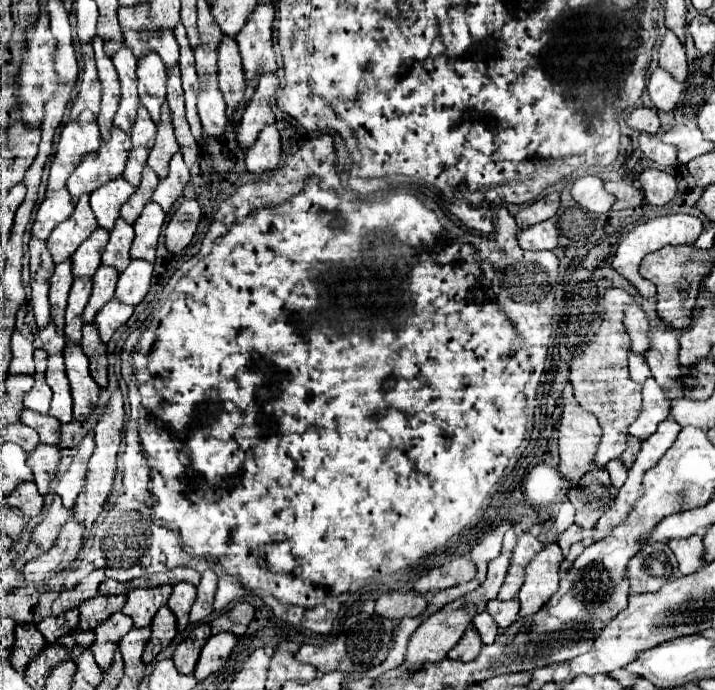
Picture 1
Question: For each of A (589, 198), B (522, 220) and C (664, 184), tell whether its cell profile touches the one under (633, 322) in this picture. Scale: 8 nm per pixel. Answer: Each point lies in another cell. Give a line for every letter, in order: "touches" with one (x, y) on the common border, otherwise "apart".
A: apart
B: apart
C: apart

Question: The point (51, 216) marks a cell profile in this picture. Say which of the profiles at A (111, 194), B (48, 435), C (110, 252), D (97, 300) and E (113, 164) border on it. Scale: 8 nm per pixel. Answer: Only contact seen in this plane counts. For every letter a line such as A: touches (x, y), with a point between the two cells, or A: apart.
A: apart
B: apart
C: apart
D: apart
E: touches (70, 195)

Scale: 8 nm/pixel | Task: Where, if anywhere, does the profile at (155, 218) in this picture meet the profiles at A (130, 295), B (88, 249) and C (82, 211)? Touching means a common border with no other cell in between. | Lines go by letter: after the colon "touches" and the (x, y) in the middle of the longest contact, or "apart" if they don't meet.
A: touches (144, 259)
B: apart
C: apart

